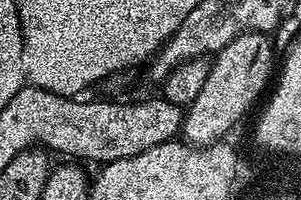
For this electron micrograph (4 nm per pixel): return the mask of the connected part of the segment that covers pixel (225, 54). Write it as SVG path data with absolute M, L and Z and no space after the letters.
M263 32L240 34L220 54L211 58L210 75L206 75L202 91L198 91L184 114L182 137L187 144L203 147L227 138L224 136L251 111L252 104L260 96L265 96L274 77L272 45L267 39L269 38Z

